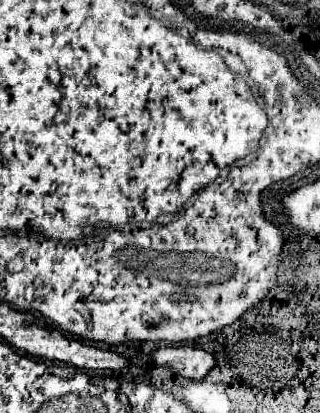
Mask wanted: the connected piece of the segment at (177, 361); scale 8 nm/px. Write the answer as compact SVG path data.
M160 346L152 352L152 360L156 366L168 366L172 372L194 380L204 378L214 366L212 354L190 346Z

